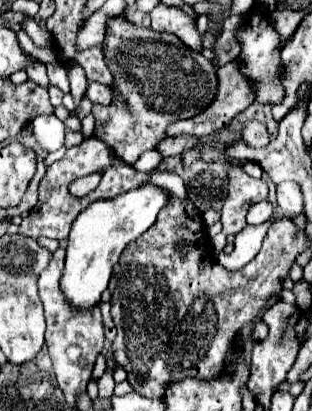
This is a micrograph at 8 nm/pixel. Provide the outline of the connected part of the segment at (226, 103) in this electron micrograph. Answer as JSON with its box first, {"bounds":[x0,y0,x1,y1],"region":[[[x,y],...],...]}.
{"bounds":[166,59,254,137],"region":[[[238,59],[226,63],[222,69],[218,69],[216,75],[218,75],[218,91],[210,107],[206,107],[206,111],[202,111],[196,117],[174,123],[174,127],[166,131],[168,137],[182,133],[188,135],[216,133],[254,103],[254,95],[250,95],[250,83],[246,83],[246,79],[242,79],[242,73],[238,71]]]}

